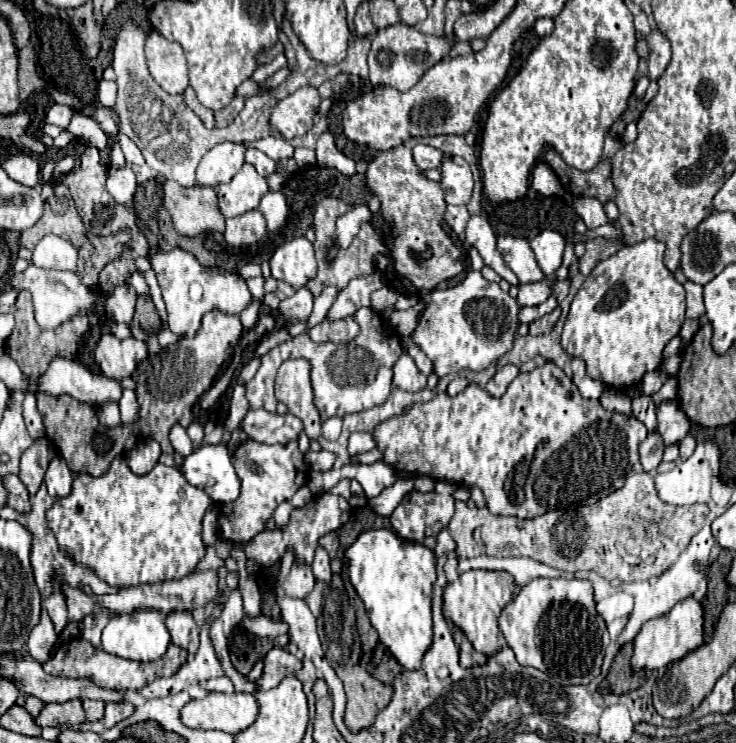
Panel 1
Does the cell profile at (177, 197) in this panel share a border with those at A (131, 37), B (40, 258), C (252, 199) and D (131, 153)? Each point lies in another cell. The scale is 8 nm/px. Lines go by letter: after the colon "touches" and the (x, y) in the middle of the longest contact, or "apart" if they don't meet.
A: touches (177, 182)
B: apart
C: touches (218, 205)
D: apart

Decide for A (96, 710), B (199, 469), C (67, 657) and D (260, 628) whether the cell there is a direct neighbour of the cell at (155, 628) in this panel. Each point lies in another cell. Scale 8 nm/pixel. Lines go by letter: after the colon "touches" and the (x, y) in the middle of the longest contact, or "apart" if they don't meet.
A: apart
B: apart
C: touches (126, 657)
D: apart

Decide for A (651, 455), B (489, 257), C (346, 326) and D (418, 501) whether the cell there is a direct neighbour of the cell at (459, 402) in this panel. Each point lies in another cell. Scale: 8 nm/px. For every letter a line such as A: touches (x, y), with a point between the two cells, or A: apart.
A: touches (639, 446)
B: apart
C: apart
D: touches (449, 481)

